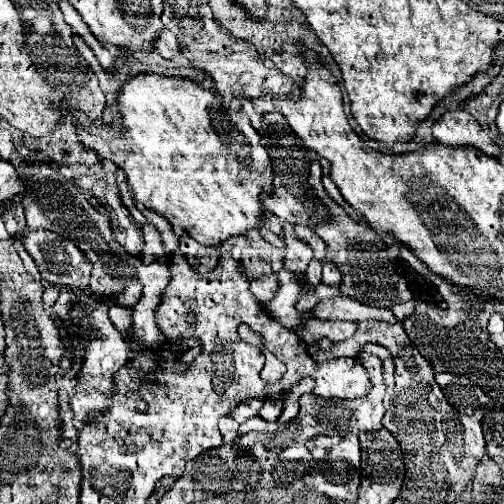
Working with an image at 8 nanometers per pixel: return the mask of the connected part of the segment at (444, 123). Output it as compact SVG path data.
M463 109L445 113L439 123L433 125L433 137L441 145L449 147L475 147L477 151L489 155L489 157L499 157L501 149L499 145L483 131L483 127Z

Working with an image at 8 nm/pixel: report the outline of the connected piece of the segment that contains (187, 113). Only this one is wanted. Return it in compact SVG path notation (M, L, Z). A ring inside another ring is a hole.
M137 75L123 85L119 93L119 111L125 127L121 127L119 135L111 141L93 137L83 127L77 129L77 135L89 151L95 151L101 159L125 171L137 203L165 217L171 227L181 227L205 247L223 245L231 237L245 237L249 231L261 227L265 221L261 197L273 193L273 169L269 167L265 137L251 127L247 113L243 113L237 101L229 101L229 109L225 109L217 95L189 79Z

